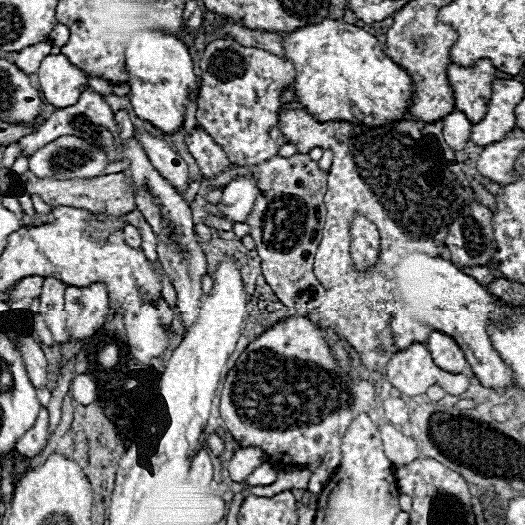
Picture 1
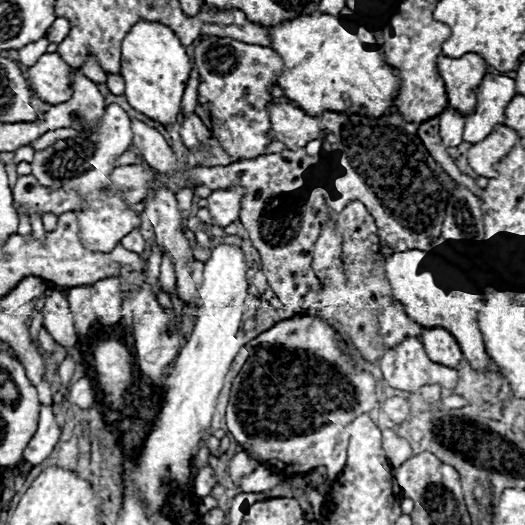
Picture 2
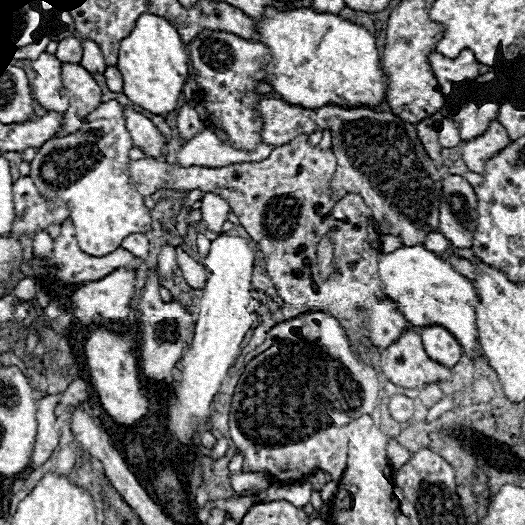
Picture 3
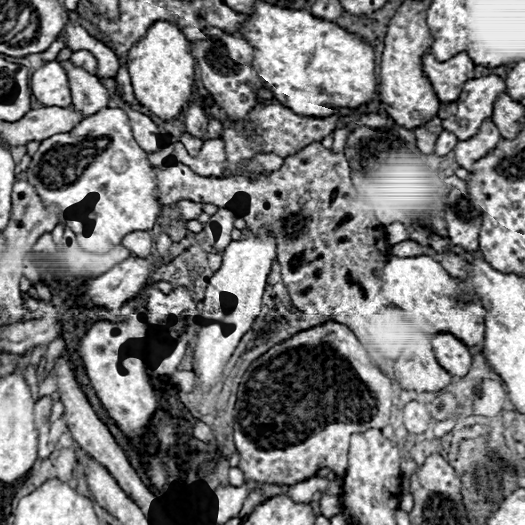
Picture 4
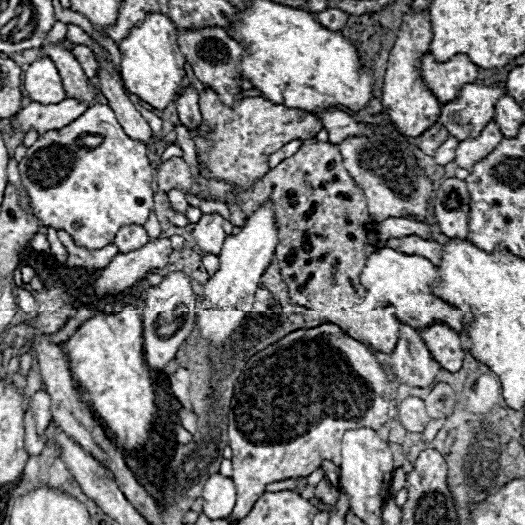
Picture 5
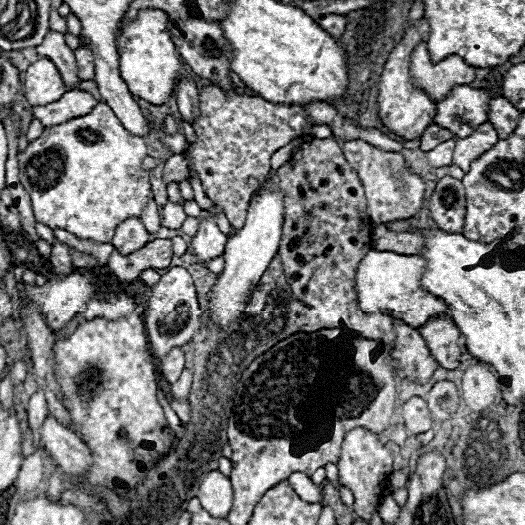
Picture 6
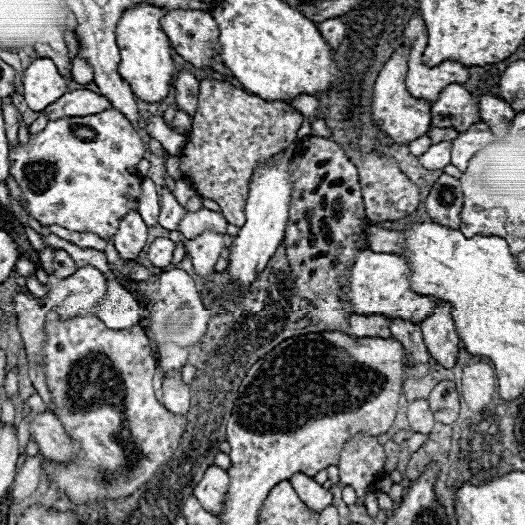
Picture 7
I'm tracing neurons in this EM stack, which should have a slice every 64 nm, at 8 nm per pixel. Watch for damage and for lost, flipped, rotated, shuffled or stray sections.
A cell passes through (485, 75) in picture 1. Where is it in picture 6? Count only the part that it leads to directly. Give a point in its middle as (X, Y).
(435, 79)

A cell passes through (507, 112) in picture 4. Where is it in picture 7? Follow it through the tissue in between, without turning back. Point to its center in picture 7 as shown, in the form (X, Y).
(498, 115)

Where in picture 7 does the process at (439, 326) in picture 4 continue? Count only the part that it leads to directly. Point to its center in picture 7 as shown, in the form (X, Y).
(378, 285)

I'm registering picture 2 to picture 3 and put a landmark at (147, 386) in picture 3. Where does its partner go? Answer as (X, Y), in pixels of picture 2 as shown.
(146, 384)

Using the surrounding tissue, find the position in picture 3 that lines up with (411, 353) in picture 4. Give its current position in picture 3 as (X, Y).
(400, 343)

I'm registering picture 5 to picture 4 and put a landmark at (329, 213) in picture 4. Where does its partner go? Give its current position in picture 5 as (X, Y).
(323, 209)

